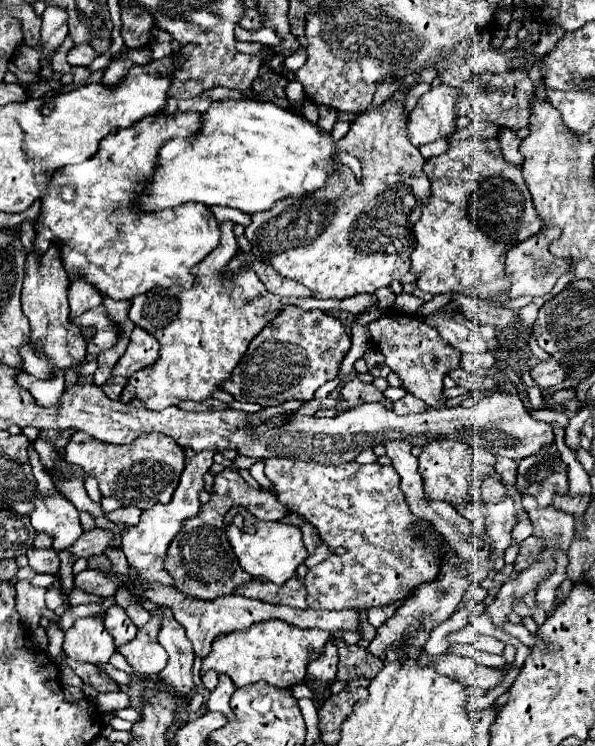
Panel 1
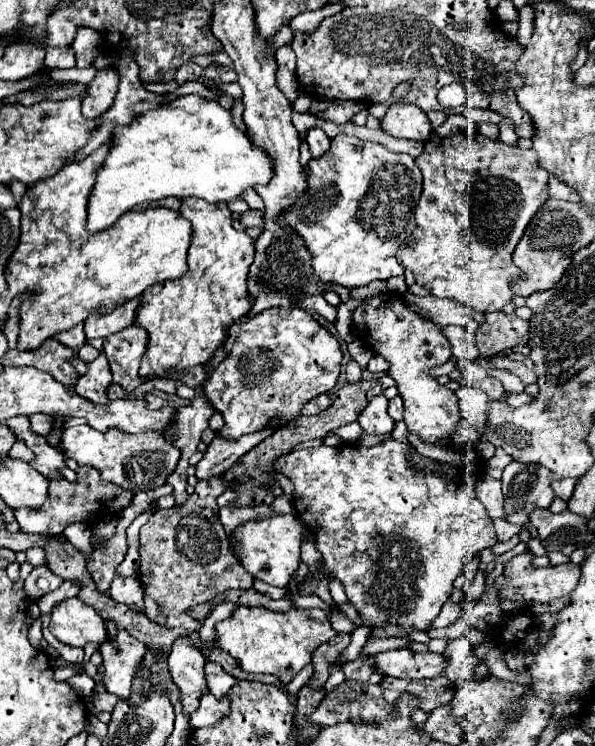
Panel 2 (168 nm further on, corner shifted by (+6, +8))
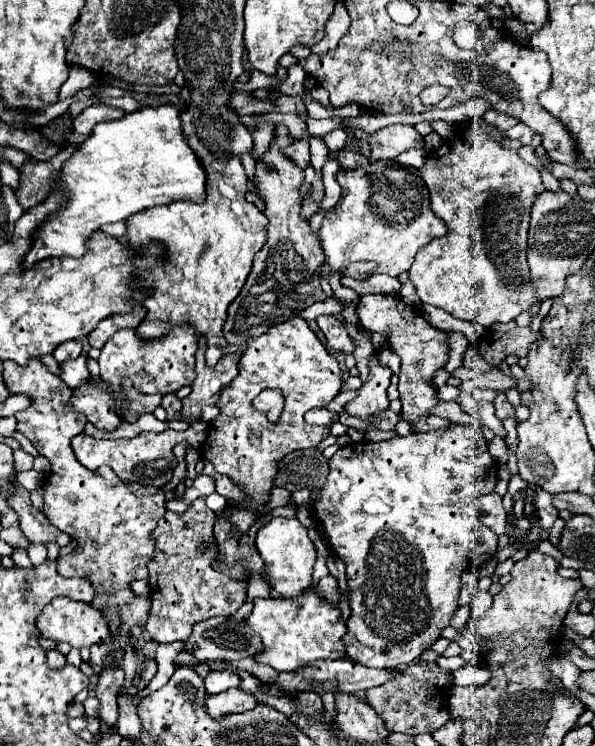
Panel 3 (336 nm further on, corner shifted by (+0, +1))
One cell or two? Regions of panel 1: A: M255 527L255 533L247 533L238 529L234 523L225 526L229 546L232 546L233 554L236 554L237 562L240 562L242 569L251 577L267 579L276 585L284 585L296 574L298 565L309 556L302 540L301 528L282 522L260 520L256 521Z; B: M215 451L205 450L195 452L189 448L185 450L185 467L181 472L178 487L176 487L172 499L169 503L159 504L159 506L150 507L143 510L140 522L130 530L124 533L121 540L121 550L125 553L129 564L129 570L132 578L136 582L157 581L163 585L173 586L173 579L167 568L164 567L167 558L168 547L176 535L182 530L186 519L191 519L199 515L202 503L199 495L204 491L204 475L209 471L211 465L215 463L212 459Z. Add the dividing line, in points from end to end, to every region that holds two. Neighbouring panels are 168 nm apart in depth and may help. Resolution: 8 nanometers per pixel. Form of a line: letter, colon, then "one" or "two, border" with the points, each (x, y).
A: one
B: one

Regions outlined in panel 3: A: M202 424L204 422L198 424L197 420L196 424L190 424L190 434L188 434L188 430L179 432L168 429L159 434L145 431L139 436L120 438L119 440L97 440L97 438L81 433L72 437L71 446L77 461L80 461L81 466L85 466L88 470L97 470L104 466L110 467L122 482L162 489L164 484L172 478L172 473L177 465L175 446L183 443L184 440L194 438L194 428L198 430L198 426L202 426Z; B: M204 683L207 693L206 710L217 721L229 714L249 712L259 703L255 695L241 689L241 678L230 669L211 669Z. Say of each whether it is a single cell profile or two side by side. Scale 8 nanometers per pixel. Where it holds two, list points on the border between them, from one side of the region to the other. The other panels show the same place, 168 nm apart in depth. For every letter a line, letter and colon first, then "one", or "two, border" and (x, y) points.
A: one
B: two, border (240, 687), (231, 687), (207, 695)

